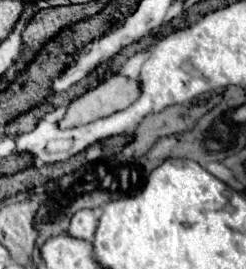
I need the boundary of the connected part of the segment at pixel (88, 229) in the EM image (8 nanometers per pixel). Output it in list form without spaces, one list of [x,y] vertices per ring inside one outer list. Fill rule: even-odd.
[[[81,210],[73,216],[73,220],[67,228],[67,234],[73,236],[73,238],[91,242],[93,234],[95,234],[95,226],[97,226],[97,218],[93,216],[93,212],[91,210]]]

